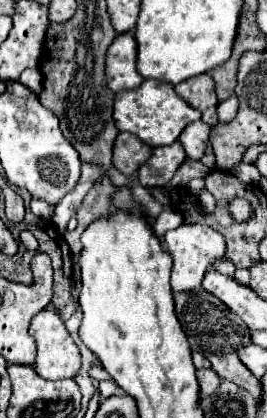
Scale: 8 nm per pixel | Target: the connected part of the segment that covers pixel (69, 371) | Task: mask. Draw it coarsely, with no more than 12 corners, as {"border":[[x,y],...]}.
{"border":[[54,310],[30,322],[34,372],[74,378],[80,352]]}

